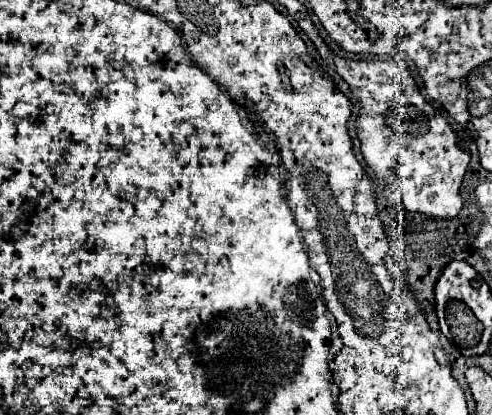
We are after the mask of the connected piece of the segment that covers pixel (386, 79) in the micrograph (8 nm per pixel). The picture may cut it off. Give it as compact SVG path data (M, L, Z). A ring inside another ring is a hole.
M401 59L359 63L353 65L351 73L343 73L343 79L361 103L355 129L363 159L389 187L389 202L402 204L408 212L445 219L457 217L463 207L459 187L469 165L469 153L461 147L445 117L435 113L421 97L407 63Z

